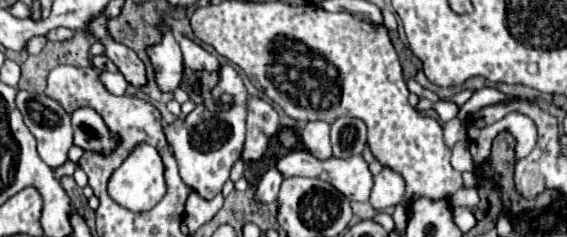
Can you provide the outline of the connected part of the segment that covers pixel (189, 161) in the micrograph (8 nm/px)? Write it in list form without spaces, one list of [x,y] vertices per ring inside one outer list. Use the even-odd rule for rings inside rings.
[[[231,65],[221,67],[221,87],[233,95],[235,107],[229,111],[207,111],[205,107],[195,107],[187,119],[177,119],[171,125],[165,125],[163,131],[173,149],[173,155],[179,163],[181,179],[187,187],[197,191],[203,199],[211,201],[217,193],[221,193],[223,183],[229,179],[229,171],[233,163],[241,157],[243,141],[245,141],[245,101],[247,91],[241,77],[235,73]]]

